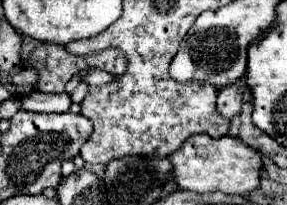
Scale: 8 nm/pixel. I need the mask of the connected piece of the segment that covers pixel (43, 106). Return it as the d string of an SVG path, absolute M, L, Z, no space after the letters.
M31 92L31 94L25 94L21 110L31 110L31 112L69 112L69 106L71 106L71 98L65 92L61 92L61 94Z

